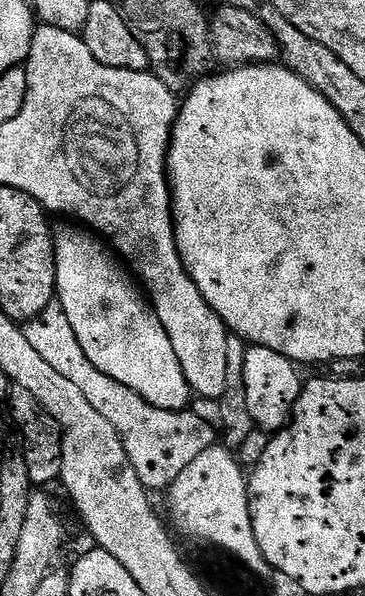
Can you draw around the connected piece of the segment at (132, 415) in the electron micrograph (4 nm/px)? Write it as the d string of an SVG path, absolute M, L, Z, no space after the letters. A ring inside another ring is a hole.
M52 304L43 313L24 323L23 329L29 343L35 347L35 352L61 373L66 380L71 380L87 396L101 415L115 427L115 432L123 440L123 448L139 476L139 480L150 492L168 491L175 480L183 472L183 468L190 466L195 459L207 448L211 448L218 441L219 434L205 418L192 414L188 408L180 410L164 410L155 408L143 400L131 388L119 384L119 380L111 380L91 360L87 360L83 348L79 348L79 340L71 328L71 320L63 312L59 304Z

